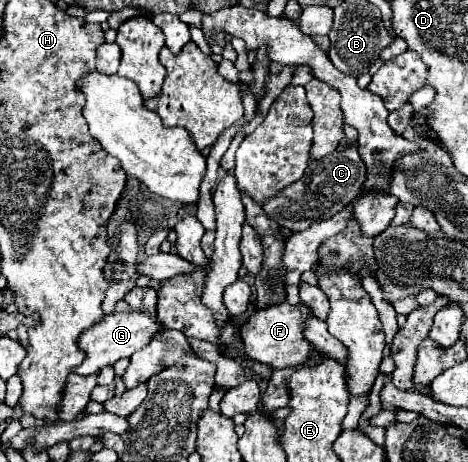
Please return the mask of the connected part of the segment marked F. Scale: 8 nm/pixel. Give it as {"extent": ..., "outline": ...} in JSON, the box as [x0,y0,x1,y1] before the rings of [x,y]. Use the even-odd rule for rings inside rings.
{"extent":[240,303,314,369],"outline":[[[282,303],[282,305],[268,307],[264,311],[256,311],[240,327],[240,335],[242,335],[244,347],[246,347],[246,357],[272,365],[274,369],[304,365],[312,353],[312,343],[304,337],[304,325],[310,317],[314,317],[314,315],[310,315],[310,309],[302,303],[298,303],[298,309],[296,309],[296,305]]]}

